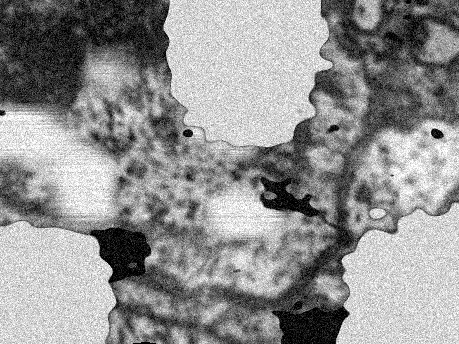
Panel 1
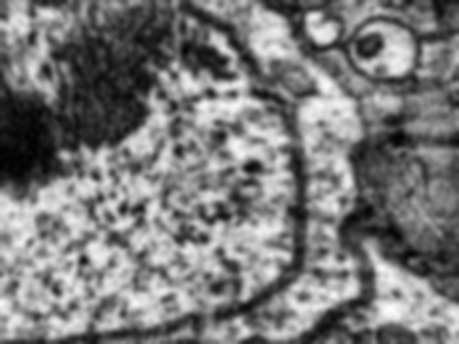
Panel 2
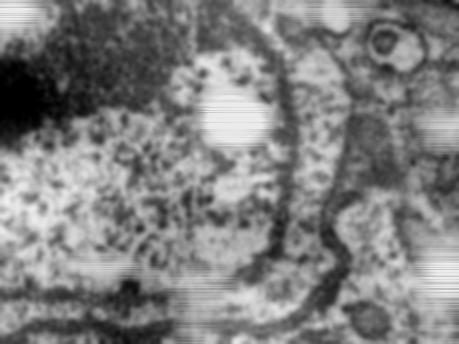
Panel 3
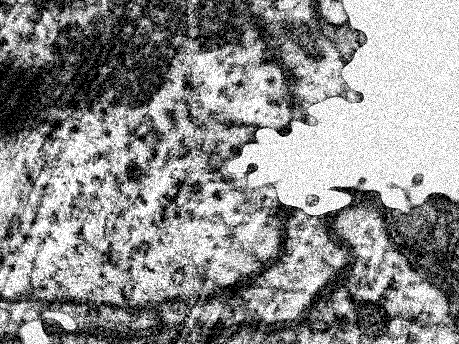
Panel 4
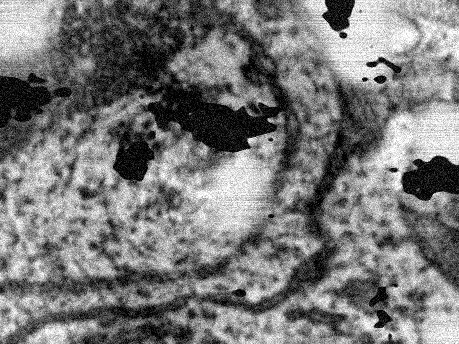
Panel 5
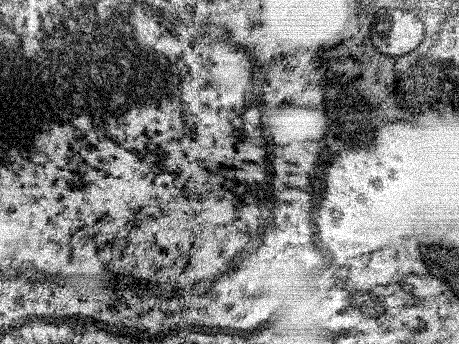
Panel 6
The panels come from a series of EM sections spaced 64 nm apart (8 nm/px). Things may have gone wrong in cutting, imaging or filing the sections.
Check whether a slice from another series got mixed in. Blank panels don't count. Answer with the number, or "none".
none

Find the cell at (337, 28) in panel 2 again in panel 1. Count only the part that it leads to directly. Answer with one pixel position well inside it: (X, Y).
(368, 12)

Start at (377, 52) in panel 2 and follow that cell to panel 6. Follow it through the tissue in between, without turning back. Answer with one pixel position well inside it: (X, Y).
(395, 32)

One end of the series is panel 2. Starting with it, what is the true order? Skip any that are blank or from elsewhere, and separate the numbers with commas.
2, 4, 3, 5, 6, 1

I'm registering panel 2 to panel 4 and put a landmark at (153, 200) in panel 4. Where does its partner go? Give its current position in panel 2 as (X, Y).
(165, 228)

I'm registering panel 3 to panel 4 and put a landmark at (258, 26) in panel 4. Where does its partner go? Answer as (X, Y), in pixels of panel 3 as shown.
(260, 32)

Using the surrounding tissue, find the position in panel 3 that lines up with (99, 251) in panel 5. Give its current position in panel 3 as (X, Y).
(106, 253)

